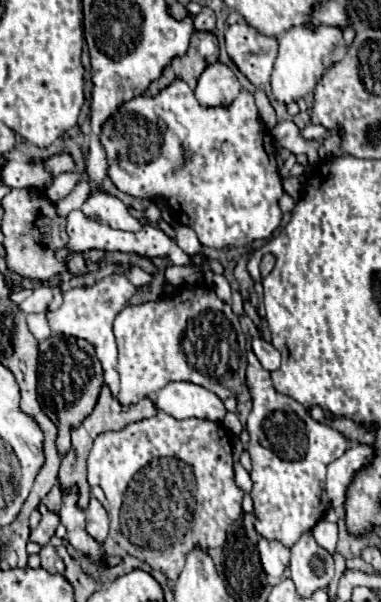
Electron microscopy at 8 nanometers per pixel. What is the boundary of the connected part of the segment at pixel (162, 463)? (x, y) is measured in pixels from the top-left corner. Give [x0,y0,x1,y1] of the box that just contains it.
[88,412,242,582]

